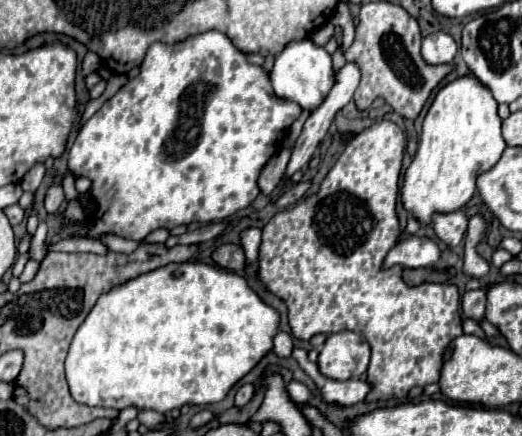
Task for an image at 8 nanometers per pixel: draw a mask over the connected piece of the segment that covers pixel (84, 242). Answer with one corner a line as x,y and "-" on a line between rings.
70,238
62,240
58,244
48,246
48,250
64,250
64,252
94,252
94,254
104,254
108,250
102,242
92,240
92,238

